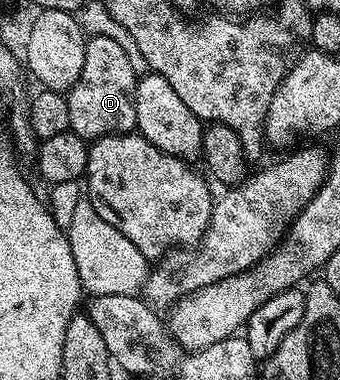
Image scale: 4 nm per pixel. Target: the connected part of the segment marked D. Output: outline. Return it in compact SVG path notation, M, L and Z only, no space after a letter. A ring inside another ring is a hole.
M91 36L85 42L86 61L82 77L67 92L70 105L69 131L85 141L95 141L107 135L131 135L136 131L134 93L138 74L130 65L125 50L113 38Z

